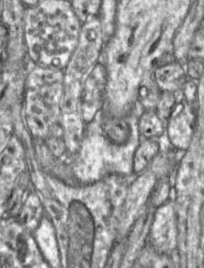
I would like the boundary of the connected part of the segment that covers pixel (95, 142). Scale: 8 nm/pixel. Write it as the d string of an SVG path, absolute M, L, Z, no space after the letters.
M130 112L125 117L129 126L128 140L123 144L116 144L104 133L99 121L92 121L87 125L84 138L79 151L70 159L70 166L78 185L89 185L97 182L109 174L119 174L126 177L134 177L134 155L143 140L139 130L140 116Z

